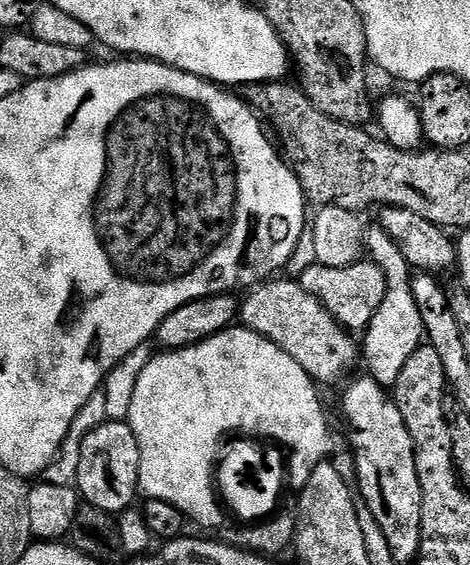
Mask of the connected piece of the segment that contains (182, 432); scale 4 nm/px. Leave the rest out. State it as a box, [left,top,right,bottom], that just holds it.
[126,325,327,527]

